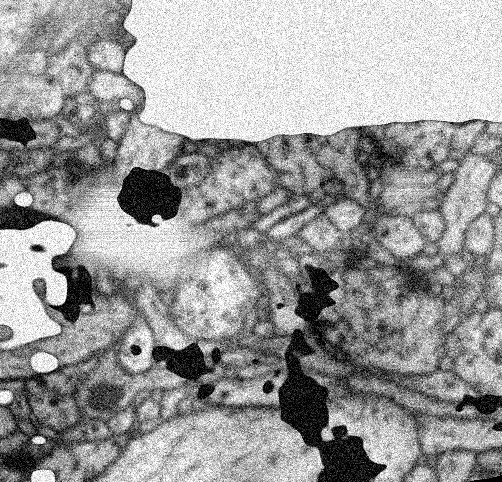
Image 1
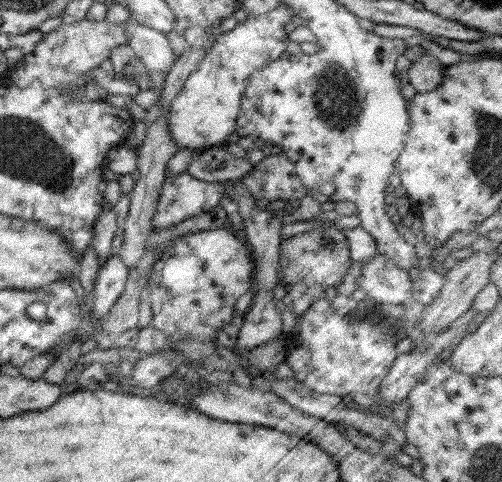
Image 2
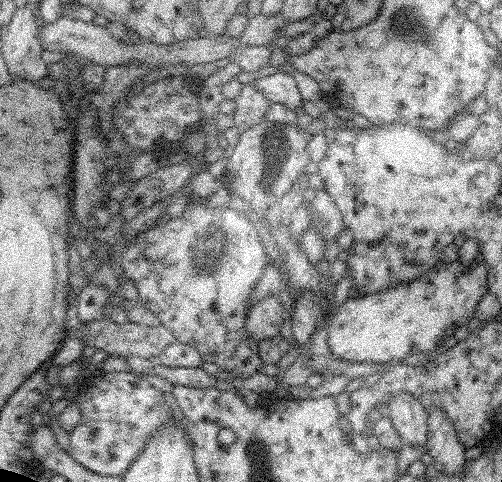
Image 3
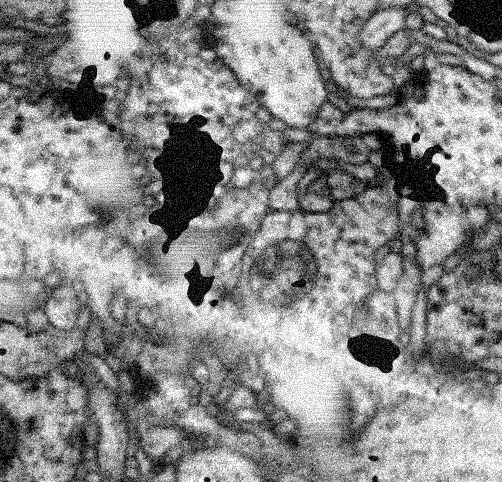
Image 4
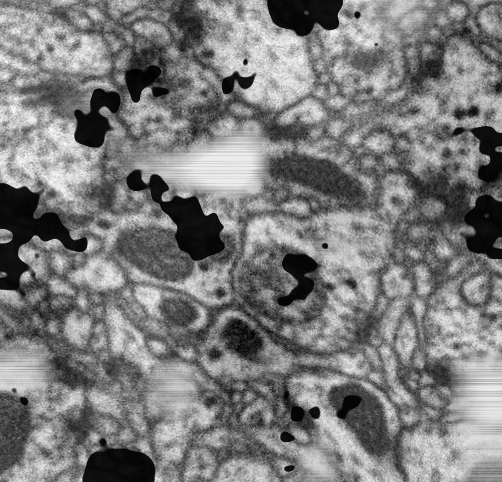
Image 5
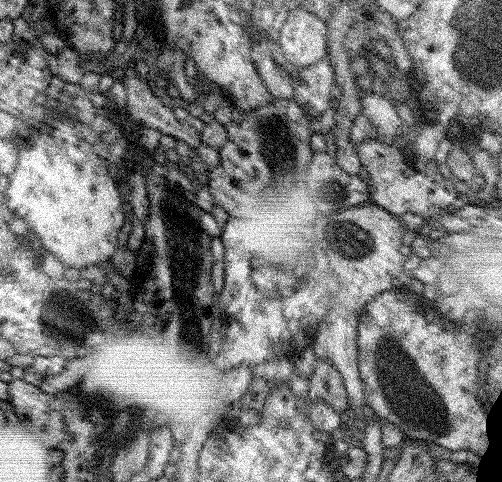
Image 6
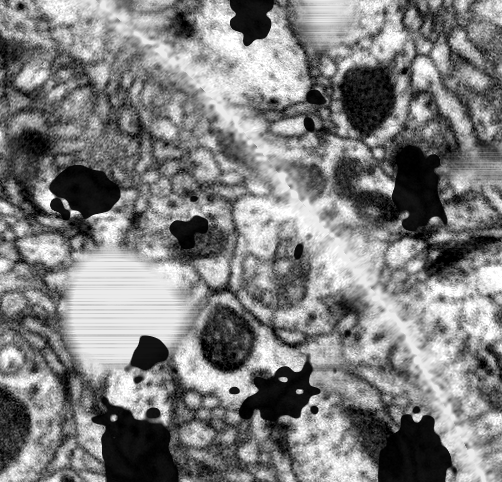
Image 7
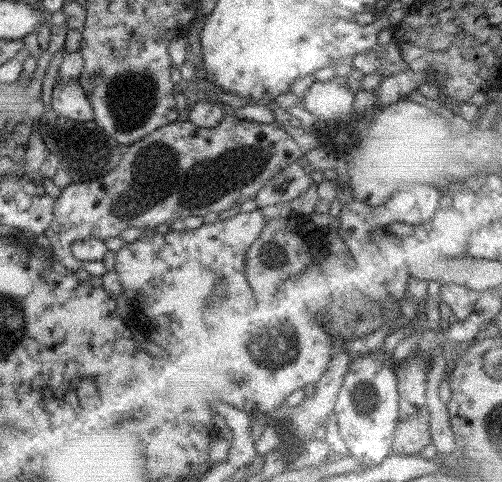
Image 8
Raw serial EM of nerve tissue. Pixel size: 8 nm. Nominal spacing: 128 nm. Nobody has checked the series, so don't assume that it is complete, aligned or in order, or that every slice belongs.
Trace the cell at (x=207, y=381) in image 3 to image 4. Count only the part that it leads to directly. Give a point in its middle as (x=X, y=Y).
(x=404, y=295)

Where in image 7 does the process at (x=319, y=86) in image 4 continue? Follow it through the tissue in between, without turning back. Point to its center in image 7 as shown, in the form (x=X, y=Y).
(x=246, y=52)

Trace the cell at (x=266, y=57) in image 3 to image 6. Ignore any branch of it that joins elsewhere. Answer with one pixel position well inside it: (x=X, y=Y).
(x=383, y=113)

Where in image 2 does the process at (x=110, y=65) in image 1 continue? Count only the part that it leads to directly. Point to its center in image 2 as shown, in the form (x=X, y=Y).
(x=147, y=9)

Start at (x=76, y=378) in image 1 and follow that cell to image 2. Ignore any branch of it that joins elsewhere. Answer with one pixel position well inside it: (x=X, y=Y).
(x=5, y=329)

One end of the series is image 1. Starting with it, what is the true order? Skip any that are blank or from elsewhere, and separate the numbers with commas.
1, 2, 3, 4, 5, 6, 7, 8

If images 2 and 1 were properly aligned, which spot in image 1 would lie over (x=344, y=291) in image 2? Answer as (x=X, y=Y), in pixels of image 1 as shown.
(x=354, y=265)

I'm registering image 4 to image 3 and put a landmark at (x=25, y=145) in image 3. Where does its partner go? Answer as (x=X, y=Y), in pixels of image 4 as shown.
(x=218, y=474)

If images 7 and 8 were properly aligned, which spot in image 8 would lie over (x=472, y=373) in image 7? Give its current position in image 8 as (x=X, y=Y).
(x=30, y=375)

